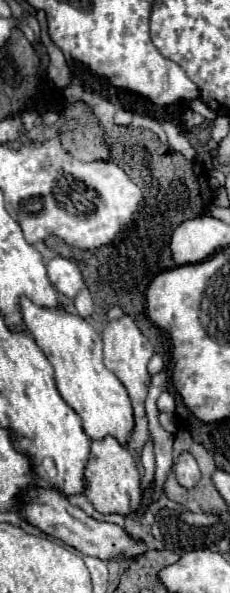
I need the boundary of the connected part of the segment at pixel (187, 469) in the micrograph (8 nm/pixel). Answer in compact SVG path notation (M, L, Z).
M184 452L176 458L174 476L176 476L178 484L184 488L194 488L200 482L200 470L198 470L198 464L190 452Z

